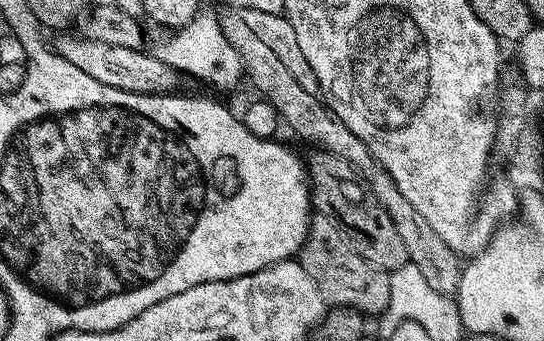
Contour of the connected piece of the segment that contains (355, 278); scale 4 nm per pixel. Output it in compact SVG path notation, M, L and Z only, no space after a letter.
M318 215L311 220L310 230L302 245L300 264L308 275L312 275L312 283L316 283L316 291L320 291L327 306L355 309L363 315L381 315L388 307L390 273L364 260L352 243L350 230L336 219Z

